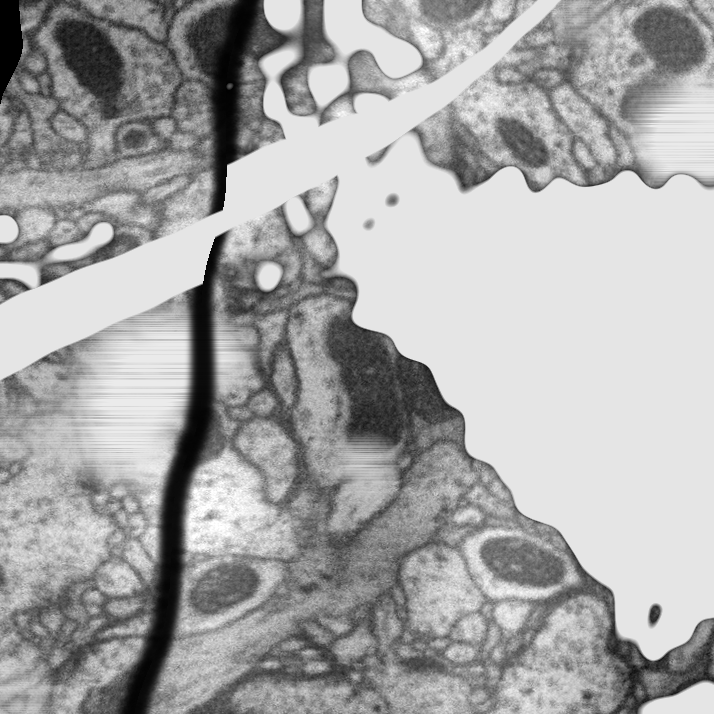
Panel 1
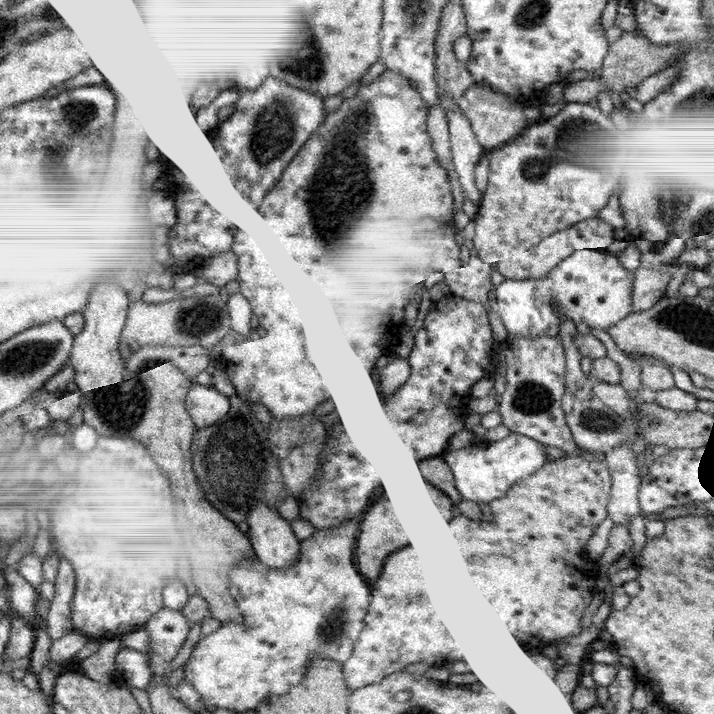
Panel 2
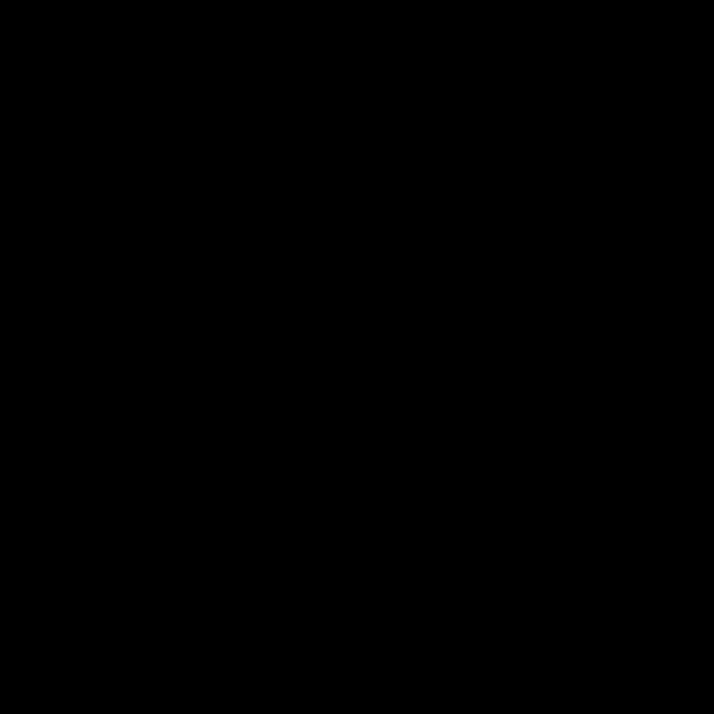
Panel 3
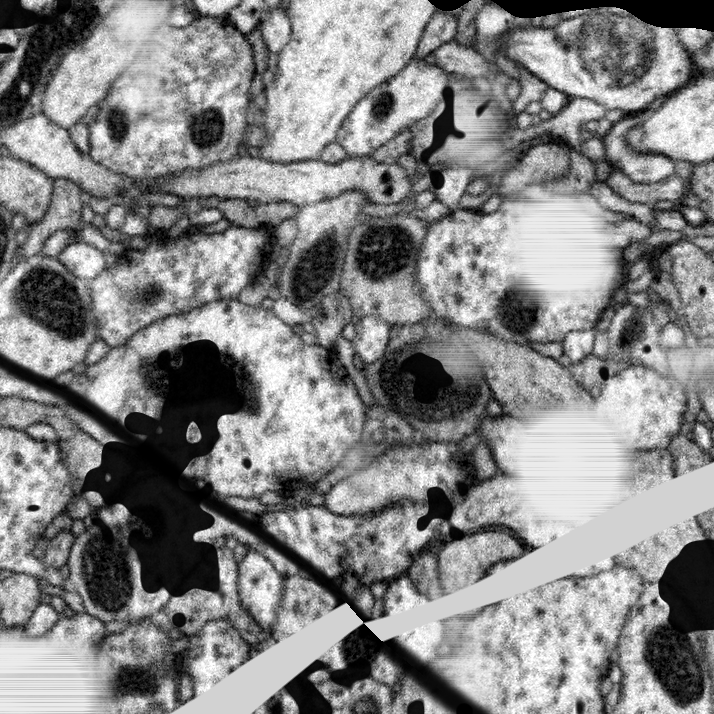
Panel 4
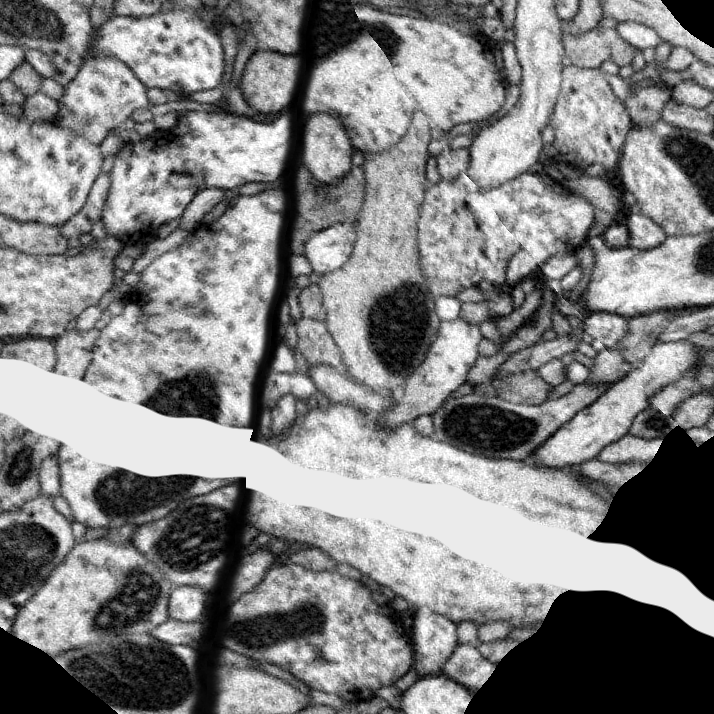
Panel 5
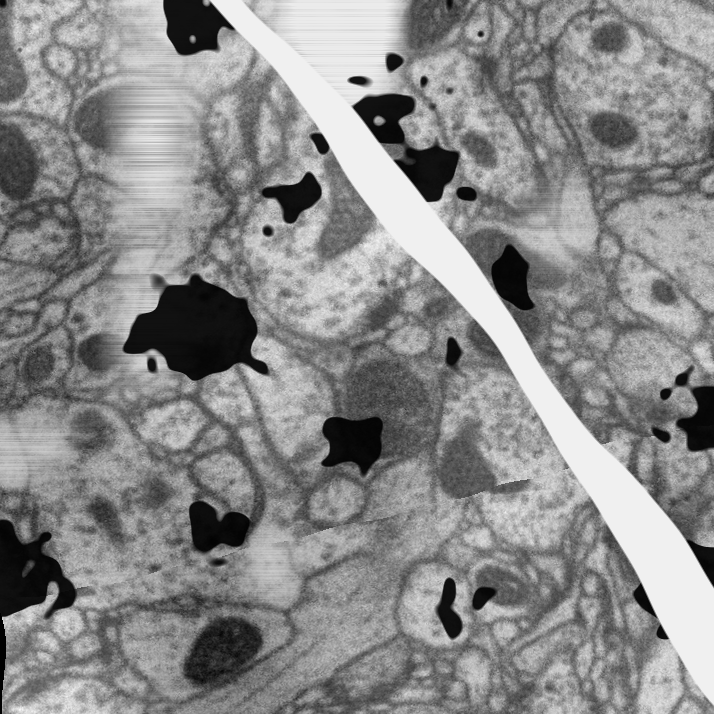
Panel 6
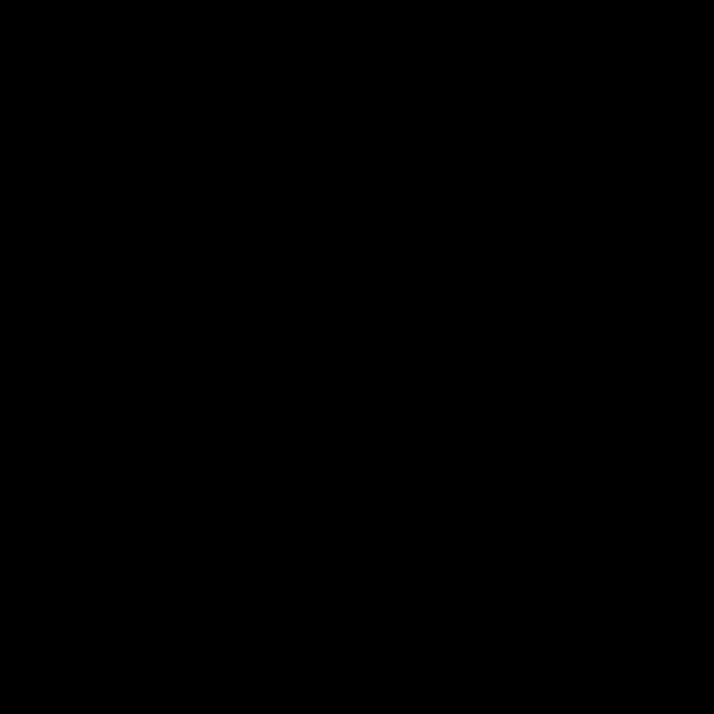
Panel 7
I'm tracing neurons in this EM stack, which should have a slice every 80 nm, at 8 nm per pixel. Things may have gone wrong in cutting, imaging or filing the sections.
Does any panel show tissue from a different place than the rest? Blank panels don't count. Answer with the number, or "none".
none

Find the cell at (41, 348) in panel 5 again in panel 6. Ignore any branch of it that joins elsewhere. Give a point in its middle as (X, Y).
(217, 68)

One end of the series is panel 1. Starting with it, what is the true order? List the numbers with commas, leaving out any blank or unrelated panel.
1, 6, 4, 2, 5

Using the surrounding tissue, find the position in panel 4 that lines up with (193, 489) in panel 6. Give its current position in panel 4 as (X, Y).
(486, 618)

